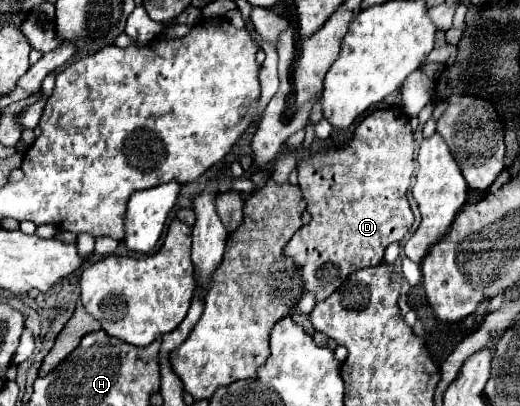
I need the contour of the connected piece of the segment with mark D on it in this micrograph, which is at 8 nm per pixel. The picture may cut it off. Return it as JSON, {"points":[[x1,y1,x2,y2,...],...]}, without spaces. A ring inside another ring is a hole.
{"points":[[378,109,366,115,356,127,354,139,348,143,348,147,340,151,320,149,320,153,300,159,298,185,302,189,302,199,306,201,306,211,312,215,312,221,300,227,296,235,286,243,284,255,294,259,296,273,302,277,302,293,312,293,316,303,326,301,352,271,382,263,384,249,390,243,404,239,414,223,414,215,406,199,412,171,412,127,408,117,398,109]]}

